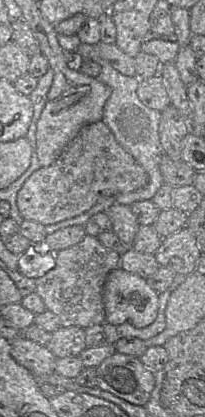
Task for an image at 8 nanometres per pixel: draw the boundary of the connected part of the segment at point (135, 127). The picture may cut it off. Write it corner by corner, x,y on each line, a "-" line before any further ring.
104,61
99,63
101,72
99,76
92,78
105,83
111,89
110,97
104,105
101,121
108,126
120,145
134,157
148,175
148,183
144,187
115,195
114,203
130,206
137,201
152,200
157,190
163,185
160,162
165,153
159,138
161,111
146,106
139,99
137,94
139,77
123,75

